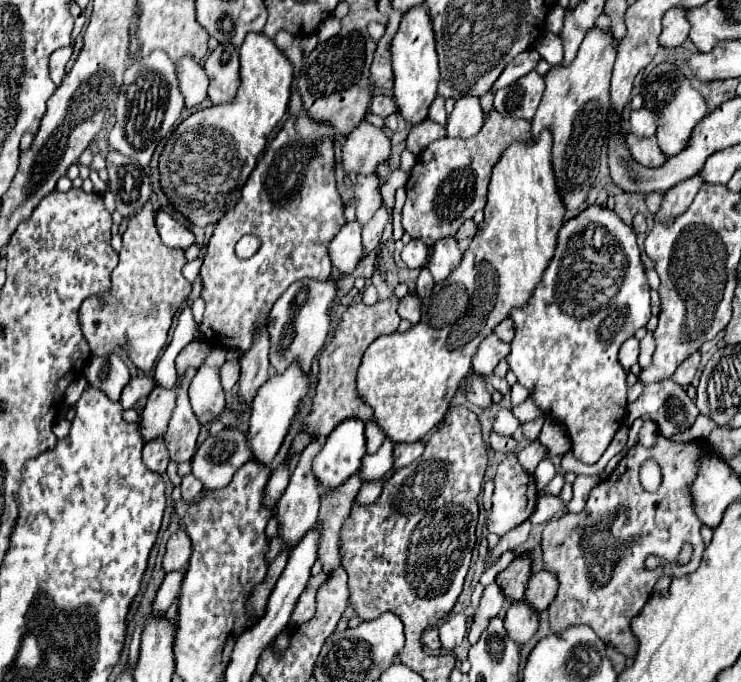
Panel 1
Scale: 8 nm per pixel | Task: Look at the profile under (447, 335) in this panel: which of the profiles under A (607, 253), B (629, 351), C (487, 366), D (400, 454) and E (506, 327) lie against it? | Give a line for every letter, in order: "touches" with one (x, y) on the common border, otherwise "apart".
A: touches (542, 273)
B: apart
C: touches (476, 350)
D: touches (407, 442)
E: touches (499, 322)

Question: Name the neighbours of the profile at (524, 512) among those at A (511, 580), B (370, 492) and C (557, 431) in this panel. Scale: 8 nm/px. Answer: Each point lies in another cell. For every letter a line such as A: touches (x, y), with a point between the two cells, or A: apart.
A: apart
B: apart
C: apart

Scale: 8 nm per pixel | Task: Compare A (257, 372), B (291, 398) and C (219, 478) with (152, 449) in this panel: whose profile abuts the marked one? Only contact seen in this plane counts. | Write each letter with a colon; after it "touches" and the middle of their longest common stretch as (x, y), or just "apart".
A: apart
B: apart
C: apart

